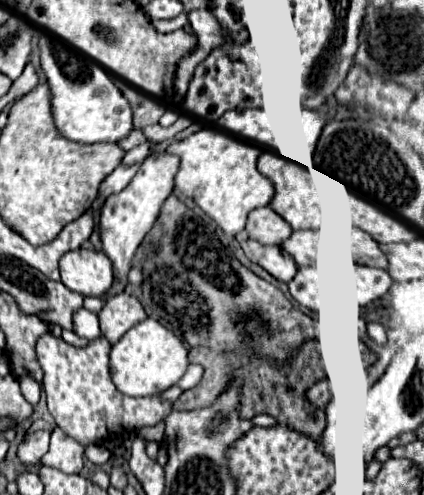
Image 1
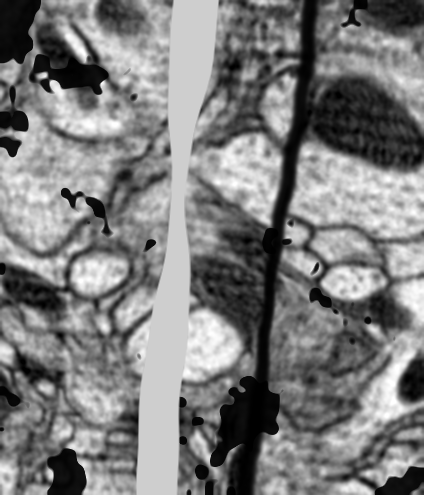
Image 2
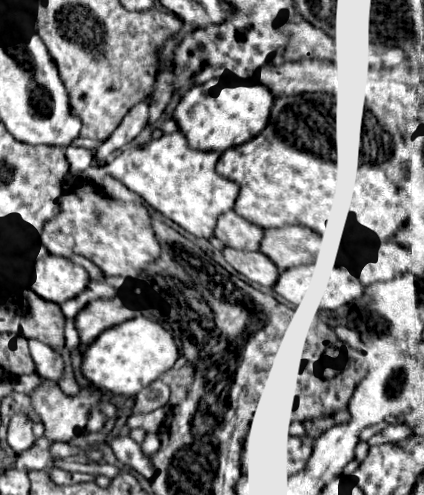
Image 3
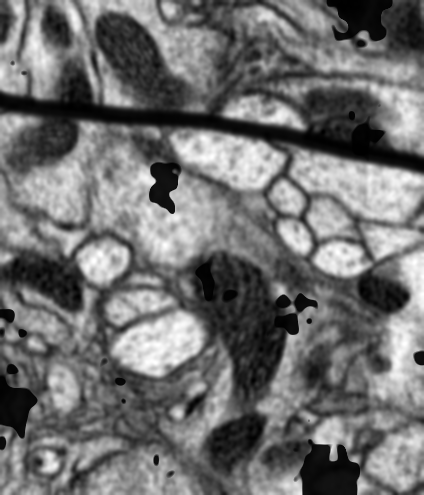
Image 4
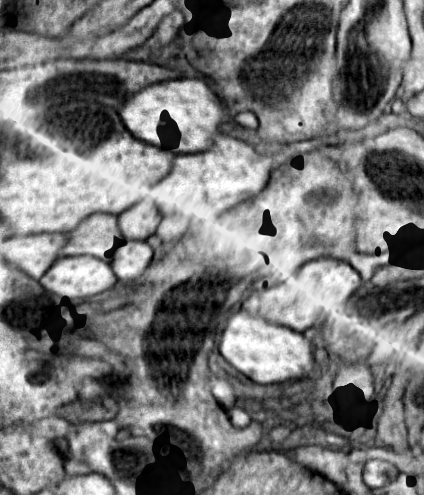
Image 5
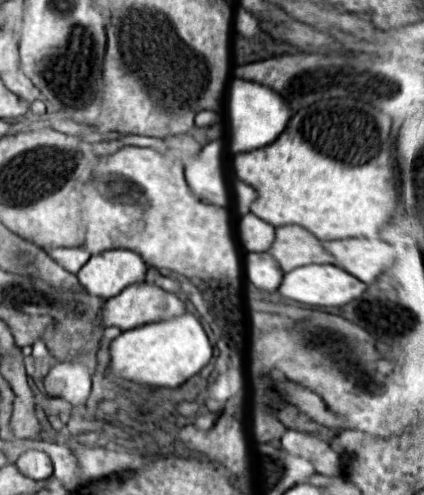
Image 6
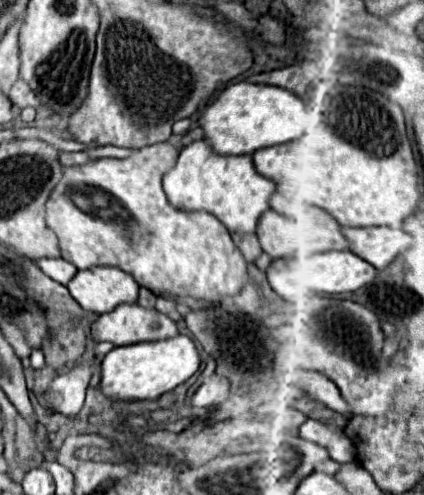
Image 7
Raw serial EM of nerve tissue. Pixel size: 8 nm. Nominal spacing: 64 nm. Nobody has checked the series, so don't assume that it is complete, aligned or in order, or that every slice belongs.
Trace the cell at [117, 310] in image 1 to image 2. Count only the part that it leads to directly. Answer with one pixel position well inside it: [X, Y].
[133, 308]

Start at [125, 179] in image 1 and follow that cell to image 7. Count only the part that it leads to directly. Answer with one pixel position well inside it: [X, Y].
[227, 185]

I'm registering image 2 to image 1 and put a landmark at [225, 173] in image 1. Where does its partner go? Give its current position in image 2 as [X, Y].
[272, 181]

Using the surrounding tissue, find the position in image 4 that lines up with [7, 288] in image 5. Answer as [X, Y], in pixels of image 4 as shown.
[404, 271]

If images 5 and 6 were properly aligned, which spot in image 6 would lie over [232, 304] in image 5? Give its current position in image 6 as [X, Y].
[194, 303]

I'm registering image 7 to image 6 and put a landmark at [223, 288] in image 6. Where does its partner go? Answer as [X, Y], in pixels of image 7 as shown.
[215, 306]

